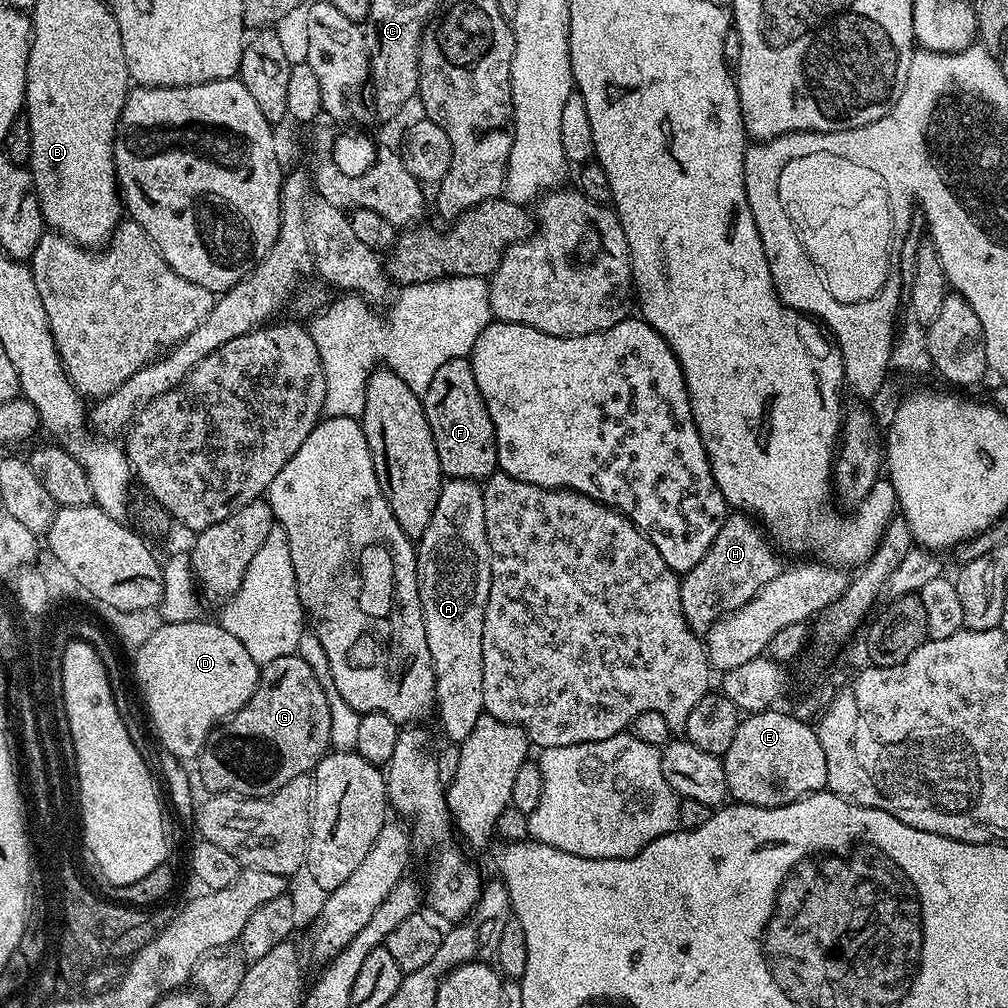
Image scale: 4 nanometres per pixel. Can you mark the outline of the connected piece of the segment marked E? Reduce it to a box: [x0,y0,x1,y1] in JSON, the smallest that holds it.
[722,711,828,808]

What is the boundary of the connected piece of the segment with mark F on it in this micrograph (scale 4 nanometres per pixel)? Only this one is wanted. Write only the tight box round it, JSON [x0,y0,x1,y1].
[422,358,497,482]

